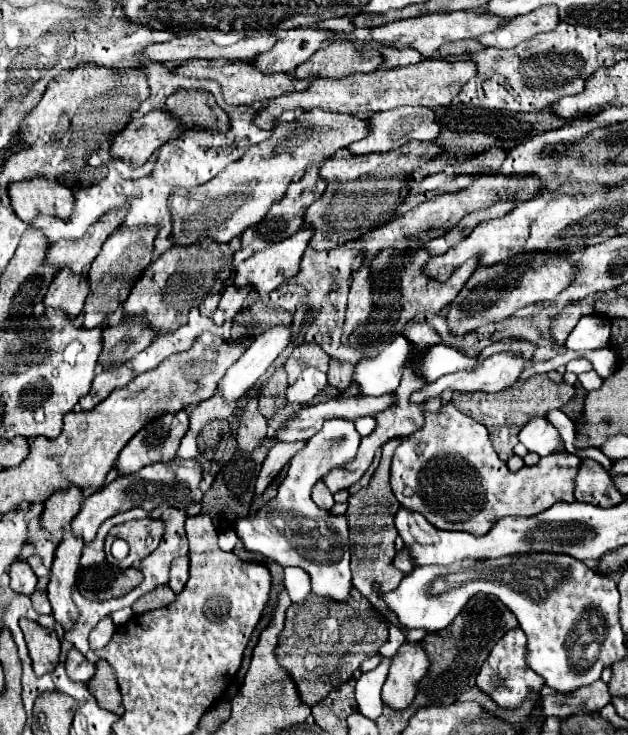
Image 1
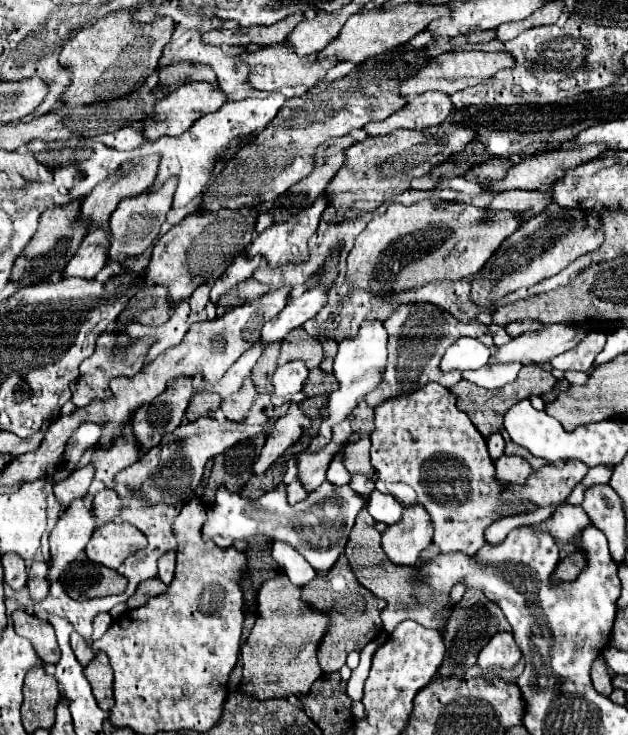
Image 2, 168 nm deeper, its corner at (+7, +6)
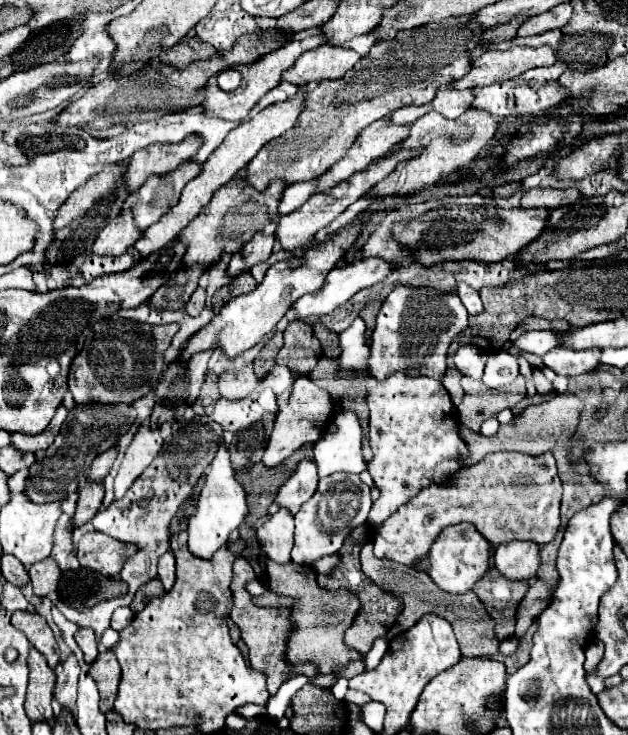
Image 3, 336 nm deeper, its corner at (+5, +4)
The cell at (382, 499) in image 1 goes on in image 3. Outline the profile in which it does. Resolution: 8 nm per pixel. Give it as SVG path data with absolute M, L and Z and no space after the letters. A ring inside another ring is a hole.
M371 541L363 543L361 547L363 553L363 571L365 575L383 591L393 593L401 603L403 609L395 621L395 625L403 631L409 629L411 625L415 625L415 621L419 621L419 617L427 615L427 613L435 613L443 619L447 619L453 625L457 643L461 647L461 655L465 657L497 657L497 647L499 641L495 639L493 633L493 619L489 617L489 613L485 611L483 603L477 599L477 595L473 591L467 593L443 593L443 589L439 589L439 585L435 585L435 581L431 581L429 573L411 569L411 567L403 567L403 565L393 565L391 561L383 561L383 559L375 559L373 557L373 545Z

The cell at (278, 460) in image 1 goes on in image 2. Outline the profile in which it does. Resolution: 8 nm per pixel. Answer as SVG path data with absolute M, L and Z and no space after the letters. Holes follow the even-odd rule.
M291 403L289 405L289 411L287 415L279 417L275 421L275 427L271 431L271 435L267 437L267 443L263 445L261 449L261 455L259 459L255 461L253 465L253 471L255 473L265 473L269 469L269 465L279 457L283 455L295 441L299 441L299 437L311 429L311 419L299 409L297 403Z

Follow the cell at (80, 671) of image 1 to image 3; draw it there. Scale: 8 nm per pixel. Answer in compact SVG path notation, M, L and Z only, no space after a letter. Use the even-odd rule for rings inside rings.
M79 629L75 633L75 641L81 647L81 651L85 655L85 661L93 663L95 657L97 657L97 653L99 653L97 651L97 637L95 637L95 633L91 629Z

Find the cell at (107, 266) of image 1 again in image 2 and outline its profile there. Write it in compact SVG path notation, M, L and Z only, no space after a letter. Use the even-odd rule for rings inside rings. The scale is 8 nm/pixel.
M171 177L157 191L147 189L147 191L135 195L135 197L123 199L119 203L117 211L113 211L111 221L109 221L109 231L111 231L111 237L113 237L111 247L109 247L109 261L123 263L127 257L143 253L153 243L153 239L159 235L159 229L165 221L167 211L171 209L175 189L177 189L177 177Z

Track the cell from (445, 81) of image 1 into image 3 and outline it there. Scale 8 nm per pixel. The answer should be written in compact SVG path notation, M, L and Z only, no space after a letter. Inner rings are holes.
M511 47L507 51L487 49L471 61L471 69L461 77L449 83L451 89L475 89L489 87L499 81L513 79L527 69L553 65L555 55L549 47Z

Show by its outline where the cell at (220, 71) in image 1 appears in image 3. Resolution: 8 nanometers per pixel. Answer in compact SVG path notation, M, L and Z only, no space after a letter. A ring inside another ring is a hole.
M321 45L319 49L311 49L295 61L287 73L283 73L281 81L289 81L295 85L307 85L323 79L339 79L361 59L353 49Z

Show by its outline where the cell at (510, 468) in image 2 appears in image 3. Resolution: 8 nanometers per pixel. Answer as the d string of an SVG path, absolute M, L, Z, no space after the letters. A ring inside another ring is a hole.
M515 451L489 453L483 461L455 475L447 485L433 483L401 505L381 527L375 529L375 557L413 567L415 561L427 557L443 527L461 521L477 525L477 531L493 547L511 539L529 539L545 545L559 529L561 493L563 489L551 453L539 457Z

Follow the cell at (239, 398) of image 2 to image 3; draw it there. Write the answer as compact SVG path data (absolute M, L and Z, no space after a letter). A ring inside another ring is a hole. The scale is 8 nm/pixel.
M251 367L235 369L235 371L225 371L219 379L219 391L225 399L229 401L239 401L245 399L251 391L255 391L259 379L255 377Z

